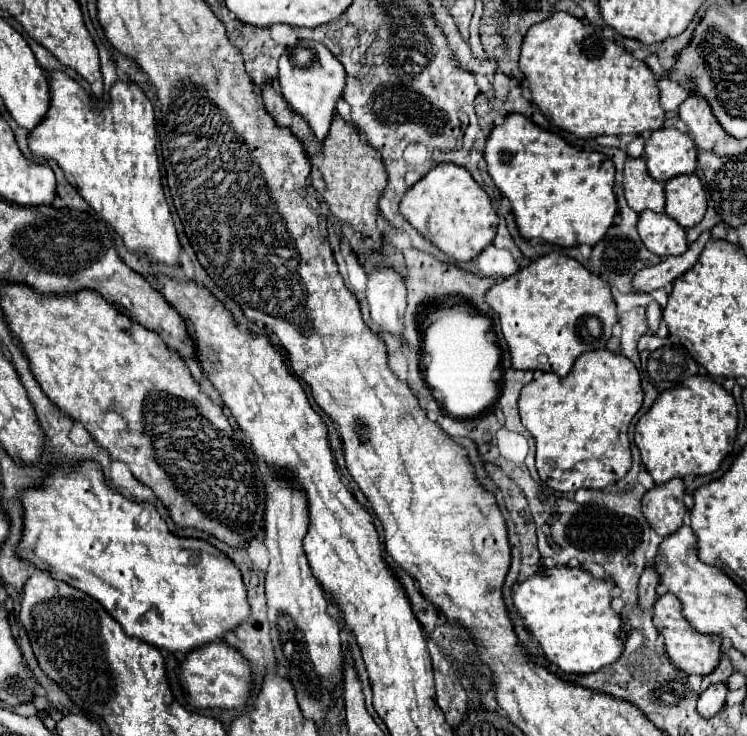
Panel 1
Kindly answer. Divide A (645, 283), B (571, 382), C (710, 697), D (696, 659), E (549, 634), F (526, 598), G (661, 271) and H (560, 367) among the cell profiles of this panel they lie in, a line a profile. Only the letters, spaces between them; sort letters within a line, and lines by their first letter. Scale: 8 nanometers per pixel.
A G
B
C
D
E F
H

